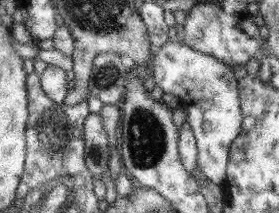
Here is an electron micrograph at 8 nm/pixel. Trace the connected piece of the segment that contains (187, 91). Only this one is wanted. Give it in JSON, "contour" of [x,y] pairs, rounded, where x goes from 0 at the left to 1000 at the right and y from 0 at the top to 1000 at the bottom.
{"contour":[[[613,197],[552,221],[534,296],[559,404],[588,437],[620,437],[670,531],[670,582],[706,643],[710,784],[767,869],[796,873],[810,840],[828,681],[846,662],[867,582],[853,376],[832,315],[720,249],[649,197]]]}

